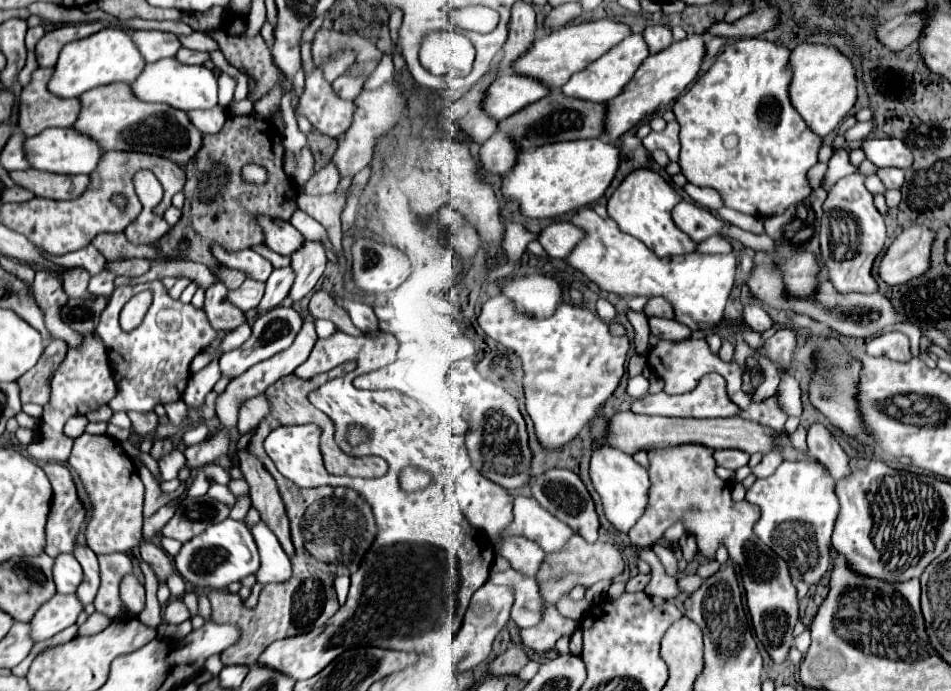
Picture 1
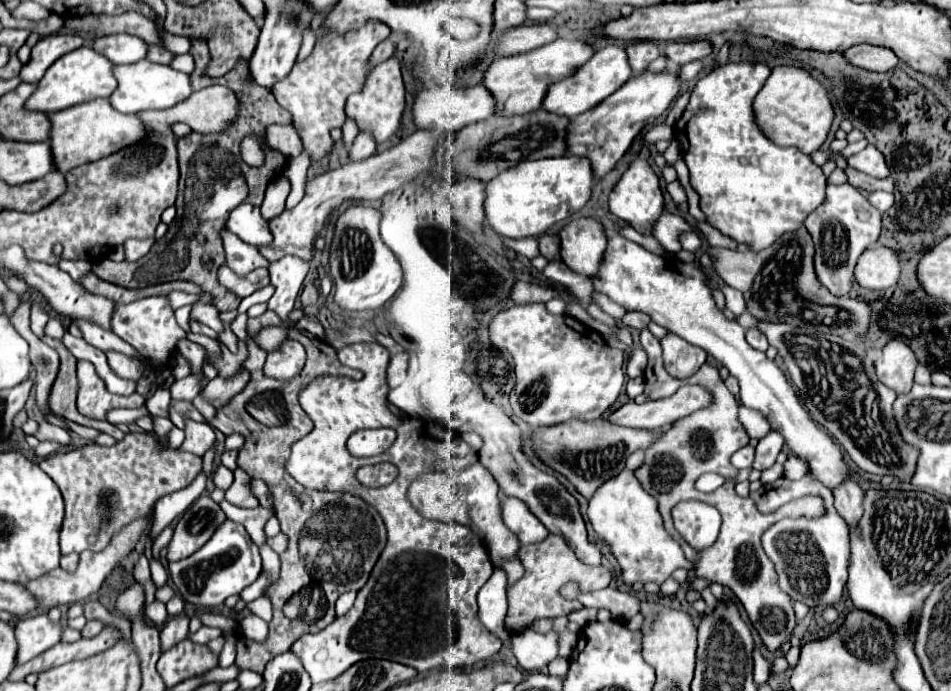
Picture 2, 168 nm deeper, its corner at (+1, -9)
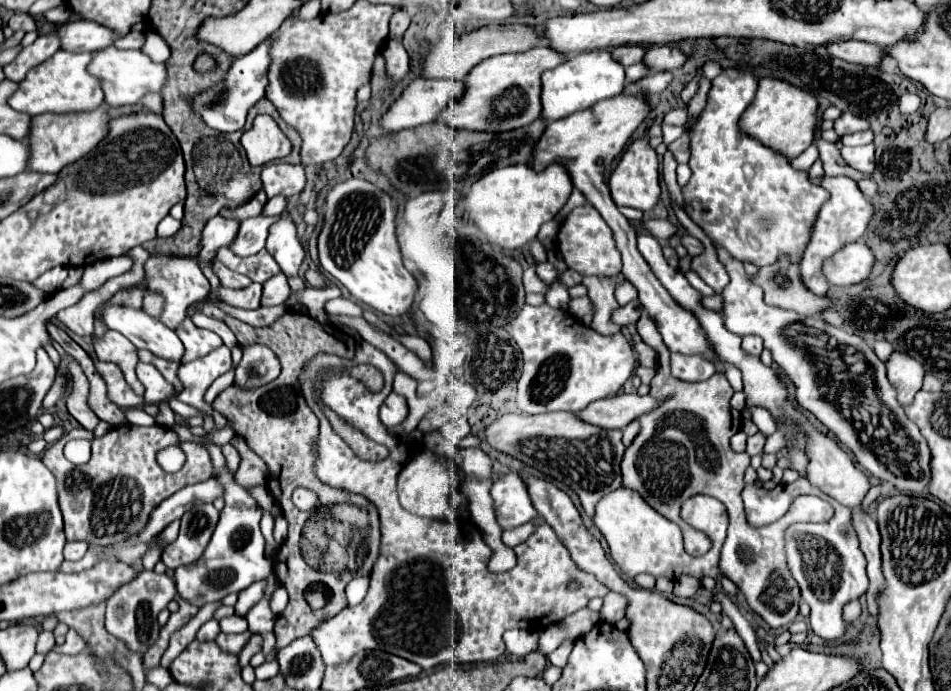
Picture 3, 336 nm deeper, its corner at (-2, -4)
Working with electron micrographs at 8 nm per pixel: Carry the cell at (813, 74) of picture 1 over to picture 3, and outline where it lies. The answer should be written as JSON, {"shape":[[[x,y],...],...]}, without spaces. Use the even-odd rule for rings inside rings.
{"shape":[[[763,77],[759,81],[757,95],[741,117],[741,127],[747,135],[755,137],[763,145],[769,145],[771,149],[781,151],[789,159],[801,155],[813,143],[817,123],[819,123],[819,101],[815,99],[815,95],[775,77]]]}

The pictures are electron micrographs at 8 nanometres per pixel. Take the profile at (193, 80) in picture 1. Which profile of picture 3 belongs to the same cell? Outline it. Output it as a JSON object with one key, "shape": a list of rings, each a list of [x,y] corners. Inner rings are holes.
{"shape":[[[107,47],[105,51],[93,55],[89,73],[101,79],[105,101],[111,107],[125,107],[141,103],[147,93],[161,93],[167,79],[167,65],[151,61],[143,51],[121,51],[115,47]]]}

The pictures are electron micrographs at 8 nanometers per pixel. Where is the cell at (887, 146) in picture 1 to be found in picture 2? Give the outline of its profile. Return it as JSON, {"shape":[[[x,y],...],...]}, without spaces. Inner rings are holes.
{"shape":[[[868,144],[862,152],[850,156],[848,166],[856,168],[868,176],[874,176],[874,178],[886,178],[888,176],[886,162],[882,160],[882,154],[872,144]]]}

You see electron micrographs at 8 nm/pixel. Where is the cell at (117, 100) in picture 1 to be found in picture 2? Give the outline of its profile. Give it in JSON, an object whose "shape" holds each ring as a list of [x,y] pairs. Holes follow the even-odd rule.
{"shape":[[[98,98],[86,104],[78,104],[78,106],[54,112],[48,118],[52,124],[50,128],[52,160],[54,160],[54,168],[62,174],[146,138],[146,126],[136,116],[114,110],[106,98]]]}

